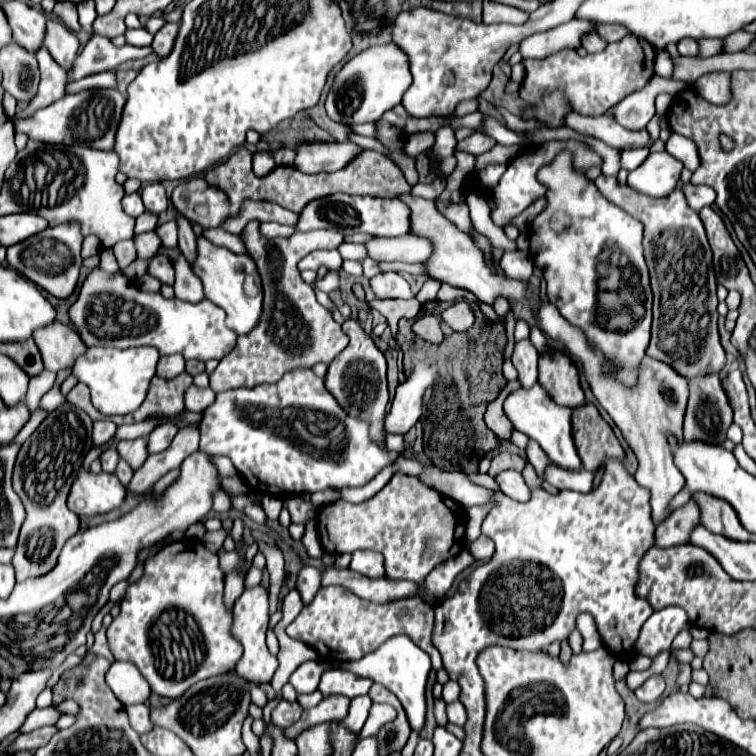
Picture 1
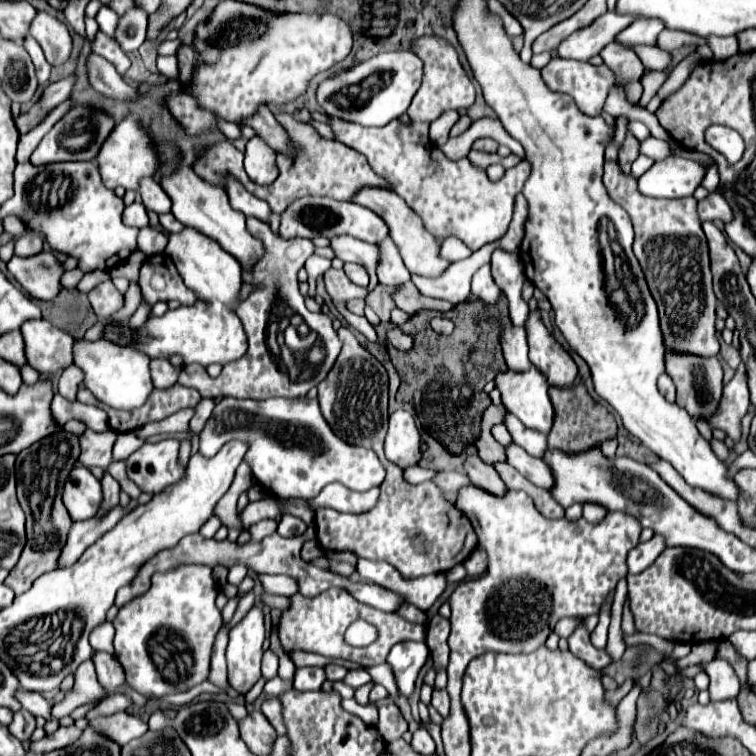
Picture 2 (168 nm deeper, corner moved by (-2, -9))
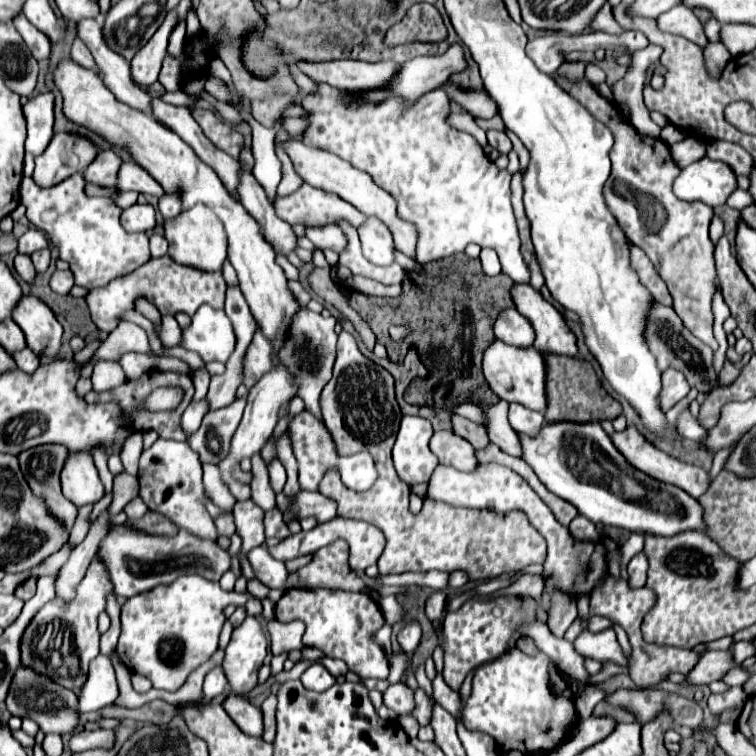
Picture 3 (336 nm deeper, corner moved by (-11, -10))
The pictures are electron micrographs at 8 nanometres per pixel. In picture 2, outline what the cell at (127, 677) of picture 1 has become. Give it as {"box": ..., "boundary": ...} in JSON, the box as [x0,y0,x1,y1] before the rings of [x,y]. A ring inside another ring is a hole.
{"box":[92,653,126,695],"boundary":[[[96,653],[92,659],[96,665],[98,681],[104,687],[104,691],[108,695],[116,695],[118,689],[126,685],[126,675],[122,671],[122,665],[112,655],[106,655],[106,653]]]}

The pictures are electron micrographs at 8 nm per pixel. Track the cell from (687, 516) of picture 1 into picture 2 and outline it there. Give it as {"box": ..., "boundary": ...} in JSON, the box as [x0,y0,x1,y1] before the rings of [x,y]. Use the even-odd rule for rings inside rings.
{"box":[628,535,666,573],"boundary":[[[654,535],[650,541],[640,543],[628,553],[628,573],[642,573],[646,567],[654,563],[654,559],[666,549],[666,539],[662,535]]]}

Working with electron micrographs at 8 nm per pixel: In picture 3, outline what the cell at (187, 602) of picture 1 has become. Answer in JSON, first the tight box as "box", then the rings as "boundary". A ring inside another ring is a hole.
{"box":[119,574,251,692],"boundary":[[[197,574],[181,576],[169,586],[155,586],[153,590],[137,594],[121,610],[119,658],[137,674],[147,676],[153,688],[175,692],[217,650],[219,632],[225,622],[223,608],[229,604],[245,606],[249,598],[251,594],[225,592],[217,582],[209,582]]]}

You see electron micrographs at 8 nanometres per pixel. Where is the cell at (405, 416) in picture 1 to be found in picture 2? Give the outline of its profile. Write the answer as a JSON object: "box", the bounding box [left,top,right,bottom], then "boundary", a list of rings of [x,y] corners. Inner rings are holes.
{"box":[384,409,420,469],"boundary":[[[398,409],[390,415],[384,453],[400,469],[416,465],[420,461],[420,433],[416,429],[414,417],[408,411]]]}

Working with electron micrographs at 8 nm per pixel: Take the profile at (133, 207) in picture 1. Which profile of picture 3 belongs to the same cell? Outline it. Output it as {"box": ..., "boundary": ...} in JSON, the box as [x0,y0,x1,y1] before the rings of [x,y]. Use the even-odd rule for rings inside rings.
{"box":[121,204,155,232],"boundary":[[[133,204],[123,210],[121,224],[127,232],[147,232],[155,228],[155,210],[151,204]]]}

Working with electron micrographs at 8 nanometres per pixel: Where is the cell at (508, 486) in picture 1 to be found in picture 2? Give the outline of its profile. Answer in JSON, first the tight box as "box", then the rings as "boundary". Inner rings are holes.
{"box":[464,455,508,495],"boundary":[[[466,455],[464,467],[476,487],[482,487],[482,489],[490,491],[492,495],[506,495],[508,487],[506,487],[506,483],[502,483],[502,477],[498,475],[498,471],[494,471],[494,467],[482,463],[482,459],[478,455]]]}

